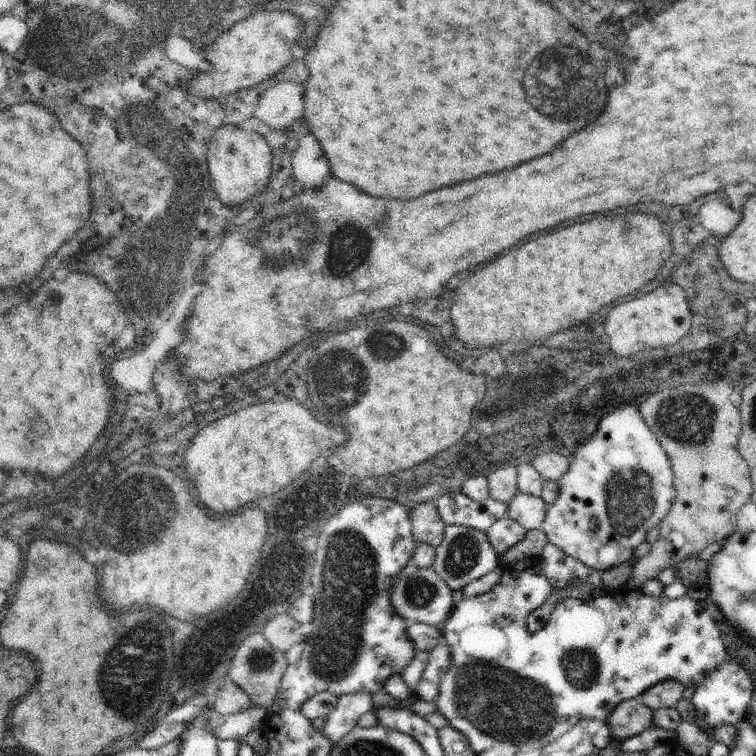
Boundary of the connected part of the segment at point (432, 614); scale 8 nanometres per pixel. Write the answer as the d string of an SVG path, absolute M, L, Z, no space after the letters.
M407 564L401 572L399 578L395 580L393 588L391 588L391 604L397 610L399 616L403 616L405 620L411 622L421 622L421 624L429 624L435 628L441 628L449 614L453 612L455 604L451 600L451 588L445 586L445 582L435 574L433 568L423 570L423 568L415 568L411 564Z

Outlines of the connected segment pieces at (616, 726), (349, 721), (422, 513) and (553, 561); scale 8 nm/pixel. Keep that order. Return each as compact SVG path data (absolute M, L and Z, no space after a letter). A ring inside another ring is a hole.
M627 700L615 706L615 710L607 716L607 726L611 730L611 742L623 742L653 724L653 710L639 700Z
M355 692L355 694L345 694L337 698L335 708L329 712L325 718L325 724L321 728L321 734L331 742L337 744L343 736L347 736L355 726L359 716L371 710L371 694L367 692Z
M431 502L417 504L409 512L409 516L411 516L411 534L413 534L413 540L417 544L433 546L437 550L437 546L443 542L445 522L437 514L435 506Z
M553 544L543 546L543 552L539 554L539 560L541 560L541 574L549 578L553 590L551 590L551 596L537 610L533 610L533 614L529 614L525 618L525 628L527 628L529 634L535 634L535 632L543 630L543 626L549 622L549 616L551 616L551 612L555 610L555 606L559 602L563 602L567 598L581 600L581 602L593 602L593 600L599 600L599 598L603 598L607 594L607 586L601 582L601 574L603 572L593 570L593 568L585 566L583 562L577 562L575 558L563 554L563 550L559 550L557 546L553 546ZM573 580L577 580L575 586L571 586Z

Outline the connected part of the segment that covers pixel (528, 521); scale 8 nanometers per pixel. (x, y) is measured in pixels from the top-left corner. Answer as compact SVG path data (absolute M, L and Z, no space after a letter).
M517 492L515 498L511 498L505 516L519 522L527 532L533 532L533 530L539 530L541 522L545 520L547 508L549 504L545 504L541 496L537 498L537 496Z

